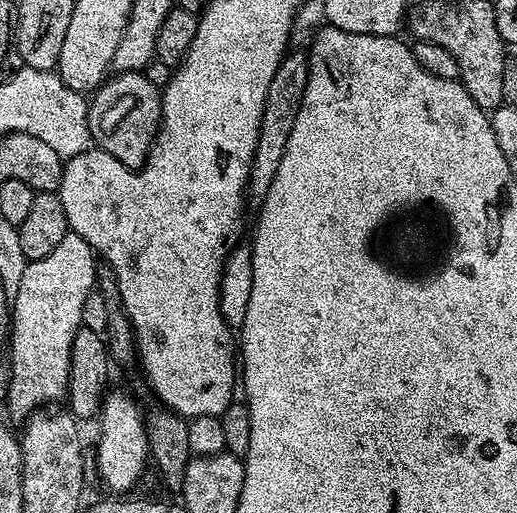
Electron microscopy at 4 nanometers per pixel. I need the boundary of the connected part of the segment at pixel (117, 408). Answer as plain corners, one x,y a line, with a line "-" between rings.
109,392
105,396
103,406
98,414
100,421
100,442
96,445
96,469
100,472
100,477
113,489
113,494
124,495
128,488
139,479
144,473
145,463
149,460
149,450
147,441
147,431
145,429
145,414
140,414
140,409
124,393

